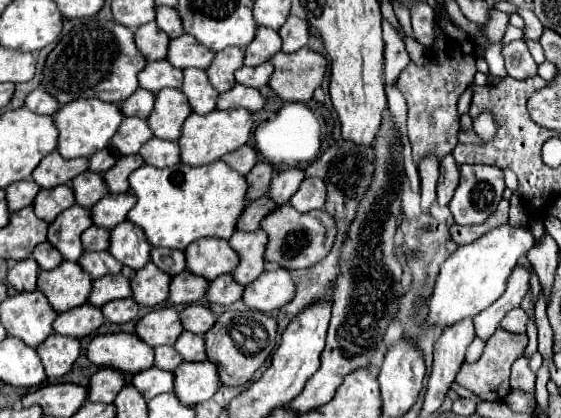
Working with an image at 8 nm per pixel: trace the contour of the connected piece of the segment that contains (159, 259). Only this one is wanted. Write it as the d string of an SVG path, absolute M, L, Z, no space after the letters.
M152 249L152 263L170 275L178 275L186 269L184 251L178 249Z

